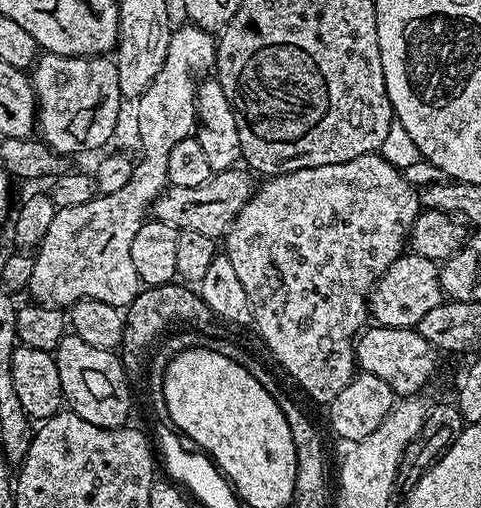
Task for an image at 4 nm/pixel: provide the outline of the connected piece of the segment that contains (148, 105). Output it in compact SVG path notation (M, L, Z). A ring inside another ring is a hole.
M184 25L173 30L167 44L167 60L163 60L159 76L136 99L141 159L136 159L127 188L110 194L98 193L87 203L58 209L47 228L47 236L36 247L27 290L37 297L34 299L38 303L68 308L81 298L94 298L124 308L141 293L143 283L131 261L131 240L135 240L135 232L146 221L153 202L169 186L167 160L171 148L196 131L199 79L217 65L217 38L198 26Z

